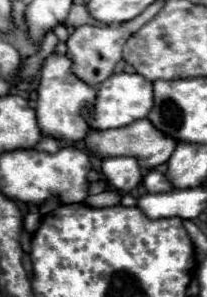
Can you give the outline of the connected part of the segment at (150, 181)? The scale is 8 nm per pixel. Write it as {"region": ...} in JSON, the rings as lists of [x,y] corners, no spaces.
{"region":[[[150,169],[150,171],[144,175],[142,183],[144,183],[144,187],[146,187],[148,193],[162,193],[162,191],[174,189],[172,183],[166,179],[166,175],[160,173],[160,171],[156,171],[156,169]]]}

